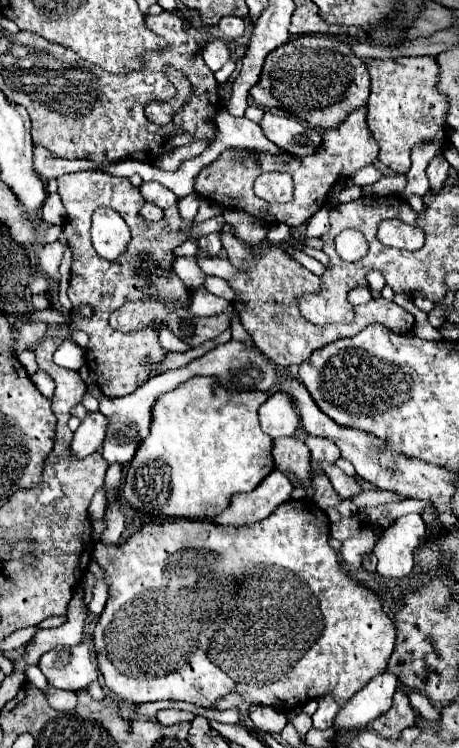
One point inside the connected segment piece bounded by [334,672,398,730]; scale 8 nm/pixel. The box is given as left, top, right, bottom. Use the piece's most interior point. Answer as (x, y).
(374, 699)

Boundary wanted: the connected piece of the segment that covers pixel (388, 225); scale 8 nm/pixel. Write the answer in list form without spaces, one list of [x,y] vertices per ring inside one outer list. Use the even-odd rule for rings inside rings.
[[[400,220],[382,222],[378,228],[378,238],[386,246],[402,250],[420,250],[425,242],[425,234],[420,228],[408,226]]]

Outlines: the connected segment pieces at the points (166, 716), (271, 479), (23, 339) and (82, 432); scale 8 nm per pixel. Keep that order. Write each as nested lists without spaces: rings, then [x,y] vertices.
[[[160,710],[156,714],[158,722],[164,724],[164,726],[172,726],[172,724],[178,724],[178,722],[186,722],[186,720],[192,720],[194,714],[190,712],[182,712],[182,710]]]
[[[280,470],[270,472],[262,484],[246,494],[230,498],[230,506],[214,518],[216,524],[224,526],[248,526],[270,516],[280,504],[292,500],[292,482]]]
[[[26,322],[20,328],[20,336],[12,344],[12,352],[16,356],[20,356],[20,352],[28,350],[32,344],[36,344],[40,338],[44,338],[46,330],[48,330],[48,324],[44,324],[44,322]]]
[[[90,412],[82,424],[78,426],[78,430],[74,432],[74,440],[72,440],[72,452],[78,458],[86,458],[88,454],[98,452],[98,448],[104,442],[104,430],[106,430],[108,418],[104,418],[104,414],[100,412]]]

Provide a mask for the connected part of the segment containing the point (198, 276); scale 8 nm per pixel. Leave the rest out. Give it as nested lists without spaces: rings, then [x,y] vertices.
[[[196,256],[176,258],[176,262],[174,262],[174,272],[176,272],[176,274],[182,278],[182,282],[184,282],[188,288],[192,288],[192,290],[200,288],[200,286],[204,284],[204,280],[206,280],[206,274],[200,270]]]

